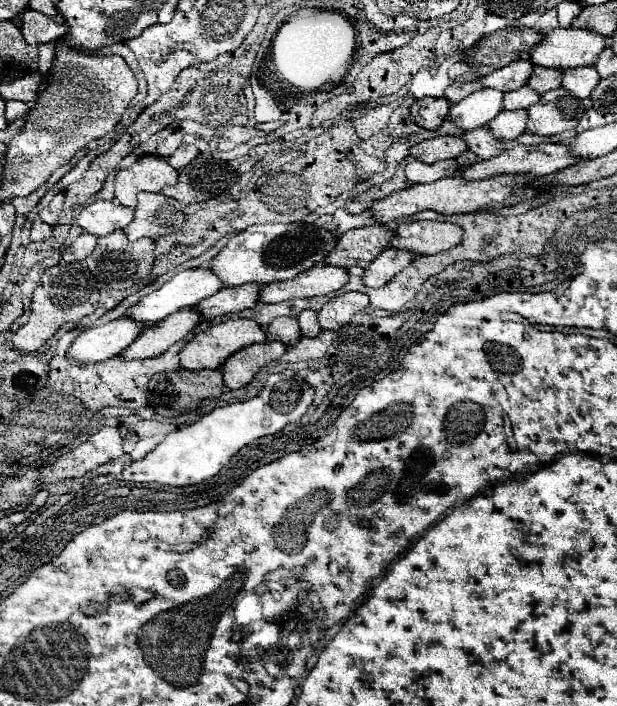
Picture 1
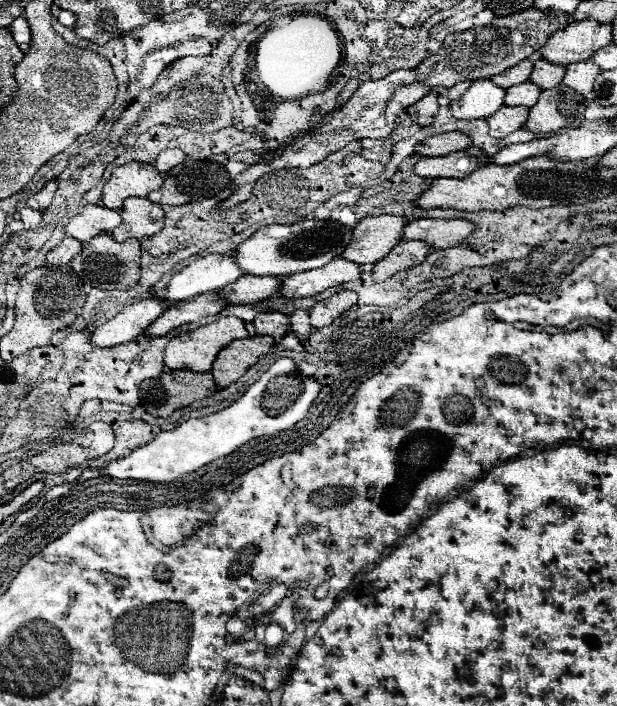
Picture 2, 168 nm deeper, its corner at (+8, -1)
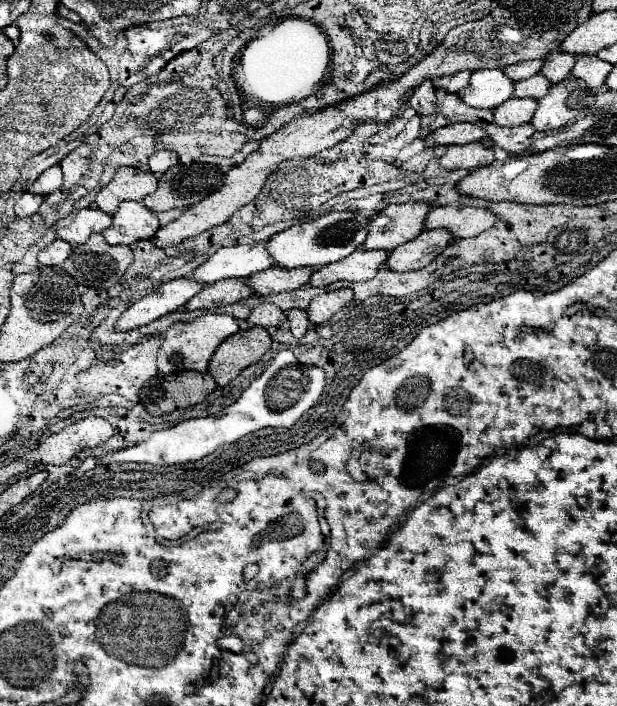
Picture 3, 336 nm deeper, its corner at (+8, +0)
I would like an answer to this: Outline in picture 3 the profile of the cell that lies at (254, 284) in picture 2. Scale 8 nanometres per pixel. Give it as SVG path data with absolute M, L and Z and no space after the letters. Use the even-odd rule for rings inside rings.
M270 267L266 271L250 275L246 281L248 281L248 287L256 291L256 295L272 295L272 293L284 293L306 285L310 273L312 273L310 267L292 269L292 271Z

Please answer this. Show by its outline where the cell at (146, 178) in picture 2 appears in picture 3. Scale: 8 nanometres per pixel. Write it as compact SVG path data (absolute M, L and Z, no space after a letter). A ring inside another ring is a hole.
M118 167L114 179L102 187L96 195L96 205L108 213L114 215L118 211L118 203L126 199L142 201L146 195L154 193L158 189L158 179L150 171L140 171L134 167Z

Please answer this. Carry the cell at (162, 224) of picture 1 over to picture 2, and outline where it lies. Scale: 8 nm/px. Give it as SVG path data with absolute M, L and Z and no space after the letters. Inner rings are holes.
M128 198L124 200L124 208L120 212L122 224L112 230L116 242L124 242L130 238L148 238L162 230L164 226L164 210L160 204L150 202L148 198Z

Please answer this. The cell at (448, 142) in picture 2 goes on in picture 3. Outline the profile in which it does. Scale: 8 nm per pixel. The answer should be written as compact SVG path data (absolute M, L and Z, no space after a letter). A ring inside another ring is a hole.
M456 123L456 125L448 125L442 129L432 131L426 139L424 145L426 147L438 147L438 145L466 145L466 143L474 143L486 137L486 131L480 129L480 125L474 123Z

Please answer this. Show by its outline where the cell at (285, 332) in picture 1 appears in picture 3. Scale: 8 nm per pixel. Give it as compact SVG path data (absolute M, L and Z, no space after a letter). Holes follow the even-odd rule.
M260 303L252 309L250 317L246 319L250 327L264 327L264 329L278 329L286 325L286 315L274 303Z

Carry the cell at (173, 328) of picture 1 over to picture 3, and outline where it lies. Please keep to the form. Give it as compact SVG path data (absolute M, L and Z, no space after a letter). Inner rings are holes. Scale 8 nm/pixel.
M224 279L216 281L208 287L204 287L194 299L190 299L182 309L194 311L194 309L216 309L224 305L232 305L240 299L246 299L252 295L252 289L246 285L246 279Z

